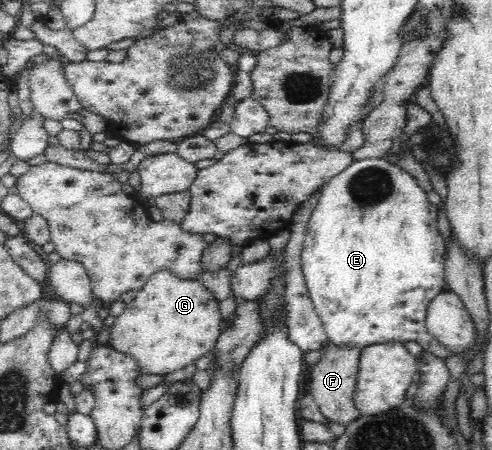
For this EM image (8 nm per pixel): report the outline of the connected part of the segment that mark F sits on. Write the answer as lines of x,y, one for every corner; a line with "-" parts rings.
326,344
321,350
318,363
310,368
310,389
314,401
320,412
326,417
326,424
330,421
348,425
361,415
355,409
354,392
358,375
358,359
362,351
361,345
356,344

